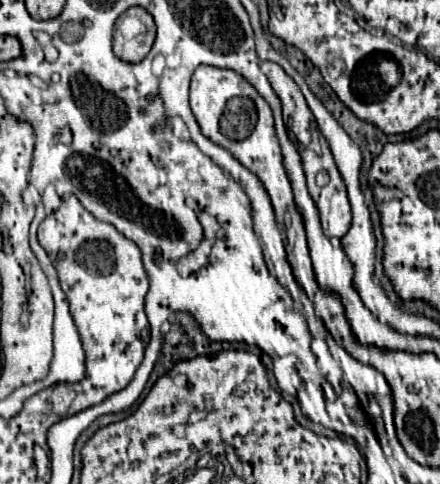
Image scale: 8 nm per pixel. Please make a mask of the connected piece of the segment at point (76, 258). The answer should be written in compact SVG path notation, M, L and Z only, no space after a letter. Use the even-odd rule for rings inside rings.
M74 195L66 197L60 209L40 223L38 241L58 271L60 287L68 297L70 315L86 351L86 377L72 385L76 399L72 401L68 415L74 415L102 403L112 393L122 391L142 363L146 349L142 331L150 329L144 313L148 277L142 267L140 249L124 239L114 225L98 221ZM94 239L96 263L92 259Z

